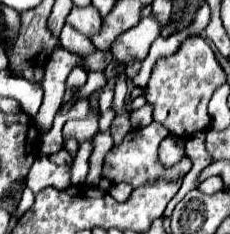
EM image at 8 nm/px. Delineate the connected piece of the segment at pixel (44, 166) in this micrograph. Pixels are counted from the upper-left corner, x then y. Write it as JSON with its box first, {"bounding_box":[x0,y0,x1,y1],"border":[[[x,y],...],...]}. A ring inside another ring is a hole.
{"bounding_box":[27,154,71,194],"border":[[[39,154],[27,174],[27,186],[33,190],[33,194],[37,194],[39,190],[47,188],[47,186],[57,186],[67,188],[71,184],[69,180],[69,168],[65,166],[55,166],[53,162],[47,160],[45,154]]]}

